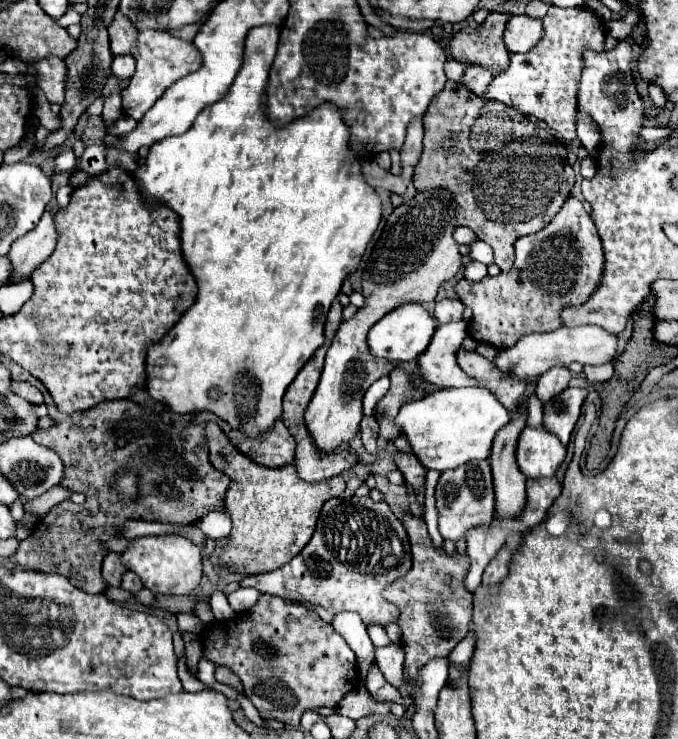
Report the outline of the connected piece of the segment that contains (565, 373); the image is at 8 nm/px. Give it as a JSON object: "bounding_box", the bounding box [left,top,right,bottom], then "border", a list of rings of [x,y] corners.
{"bounding_box":[536,366,570,402],"border":[[[554,366],[552,370],[544,372],[536,382],[536,394],[542,402],[548,402],[552,396],[560,394],[564,388],[568,388],[570,382],[570,370],[566,366]]]}

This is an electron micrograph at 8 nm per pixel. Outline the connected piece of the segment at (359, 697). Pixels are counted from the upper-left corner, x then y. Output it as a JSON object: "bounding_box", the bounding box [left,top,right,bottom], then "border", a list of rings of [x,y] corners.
{"bounding_box":[338,688,388,720],"border":[[[358,688],[342,700],[342,708],[338,708],[338,712],[350,716],[352,720],[358,720],[368,714],[388,714],[388,703],[376,702],[370,698],[366,688]]]}

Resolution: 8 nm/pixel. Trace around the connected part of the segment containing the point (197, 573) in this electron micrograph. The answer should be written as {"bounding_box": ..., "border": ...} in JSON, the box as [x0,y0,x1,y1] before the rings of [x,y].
{"bounding_box":[122,536,203,594],"border":[[[146,536],[136,538],[122,552],[124,566],[136,572],[142,584],[154,594],[190,594],[203,576],[200,549],[182,536]]]}

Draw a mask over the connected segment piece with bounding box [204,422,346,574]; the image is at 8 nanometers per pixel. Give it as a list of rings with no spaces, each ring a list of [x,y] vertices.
[[[206,422],[204,432],[212,466],[232,478],[226,492],[226,512],[232,518],[232,532],[220,562],[244,574],[260,574],[284,566],[308,544],[324,502],[342,496],[346,482],[342,476],[332,476],[320,482],[304,482],[296,474],[294,464],[268,468],[252,462],[226,438],[216,422]]]

